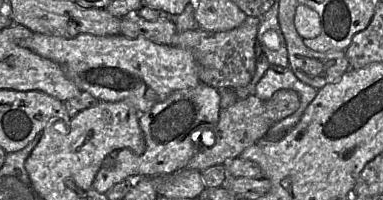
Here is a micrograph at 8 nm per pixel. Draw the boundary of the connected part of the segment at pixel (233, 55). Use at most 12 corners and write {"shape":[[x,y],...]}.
{"shape":[[258,17],[216,32],[175,34],[201,83],[248,86],[256,72]]}

